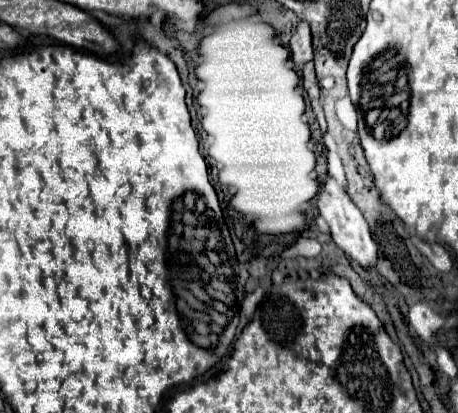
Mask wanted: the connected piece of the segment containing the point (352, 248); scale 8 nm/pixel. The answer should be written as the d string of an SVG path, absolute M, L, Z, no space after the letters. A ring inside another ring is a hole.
M329 174L325 176L321 188L319 188L319 196L317 196L317 206L319 206L319 212L321 216L329 222L329 228L331 228L331 234L333 234L333 240L335 244L353 260L357 260L363 268L369 268L369 266L375 266L377 262L377 244L369 232L369 226L361 214L361 210L353 204L353 200L349 198L349 194L345 192L345 188L341 188L335 178L331 178Z

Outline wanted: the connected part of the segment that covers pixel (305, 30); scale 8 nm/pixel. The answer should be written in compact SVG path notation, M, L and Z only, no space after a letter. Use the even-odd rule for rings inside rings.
M299 22L291 36L291 56L295 64L305 64L313 60L313 44L311 44L311 28L307 22Z

